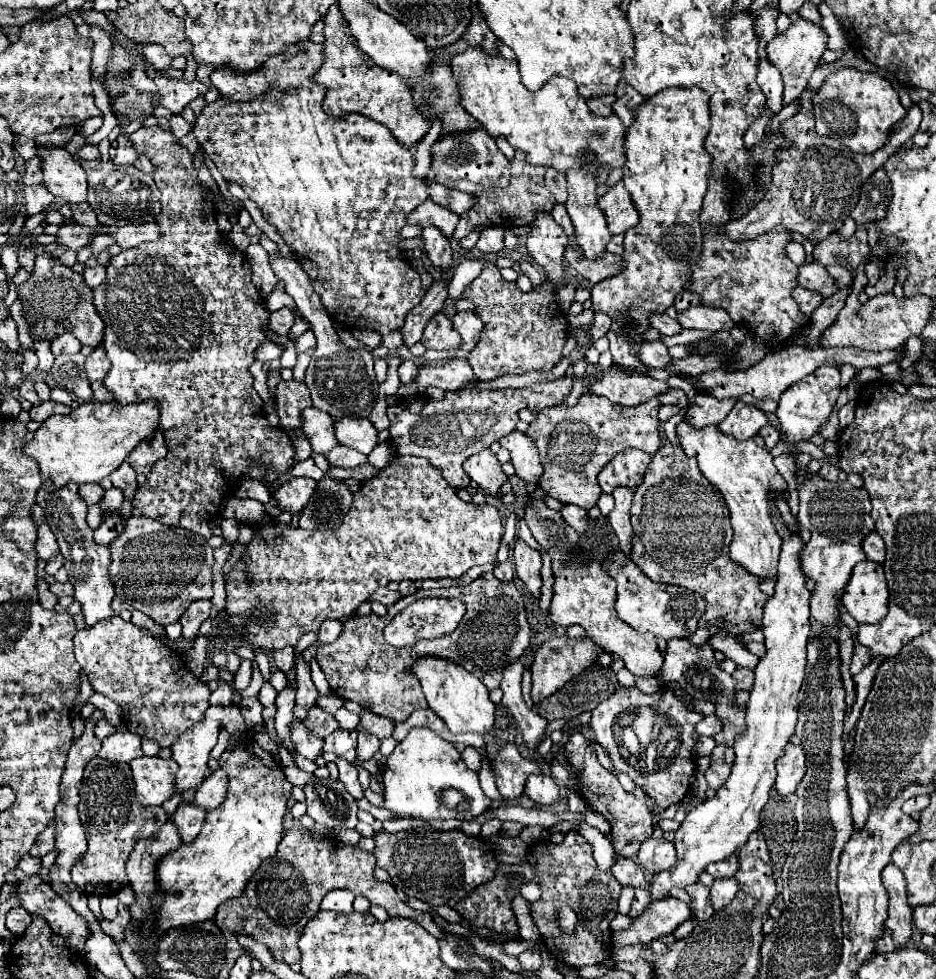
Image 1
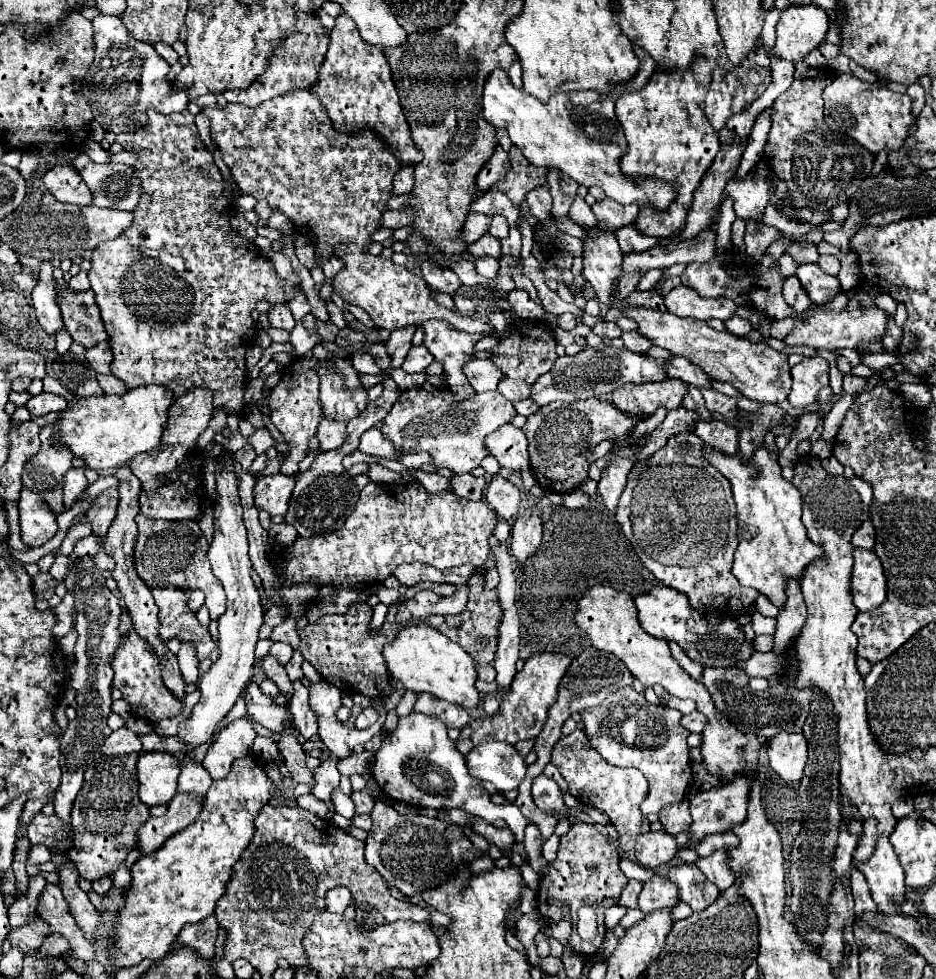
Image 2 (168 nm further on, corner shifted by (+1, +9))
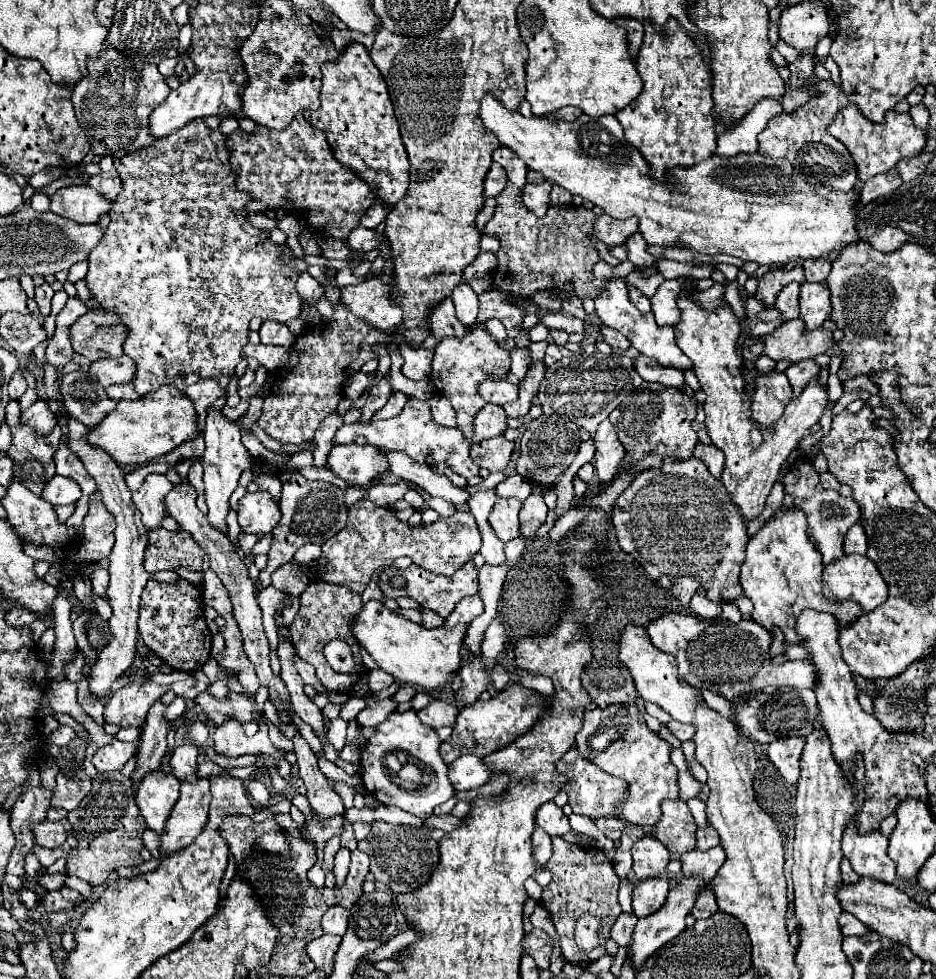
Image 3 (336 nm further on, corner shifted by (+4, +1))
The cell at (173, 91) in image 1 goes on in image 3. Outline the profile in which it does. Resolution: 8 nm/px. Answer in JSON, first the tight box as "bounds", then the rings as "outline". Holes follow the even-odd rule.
{"bounds":[71,48,171,156],"outline":[[[111,48],[105,50],[105,54],[99,56],[95,64],[91,64],[91,76],[85,76],[75,86],[71,100],[75,106],[75,118],[87,134],[93,154],[123,156],[153,142],[147,130],[149,114],[167,98],[169,92],[171,90],[157,66],[137,64],[135,60],[119,56],[119,52]]]}

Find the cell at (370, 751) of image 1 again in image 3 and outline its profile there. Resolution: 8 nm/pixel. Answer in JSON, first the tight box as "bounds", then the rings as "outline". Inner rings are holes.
{"bounds":[357,698,397,728],"outline":[[[385,698],[385,700],[377,700],[371,706],[367,706],[359,716],[357,722],[365,728],[375,728],[377,724],[381,724],[383,720],[387,720],[389,714],[393,714],[397,710],[397,702],[393,698]]]}

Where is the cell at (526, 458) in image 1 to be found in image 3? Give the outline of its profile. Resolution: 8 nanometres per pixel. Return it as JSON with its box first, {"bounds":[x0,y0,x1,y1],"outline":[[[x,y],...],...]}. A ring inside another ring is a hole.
{"bounds":[471,436,515,472],"outline":[[[495,436],[489,440],[475,442],[471,446],[471,460],[477,466],[487,468],[489,472],[499,472],[499,470],[507,468],[507,462],[511,458],[513,448],[515,448],[513,442],[505,440],[503,436]]]}

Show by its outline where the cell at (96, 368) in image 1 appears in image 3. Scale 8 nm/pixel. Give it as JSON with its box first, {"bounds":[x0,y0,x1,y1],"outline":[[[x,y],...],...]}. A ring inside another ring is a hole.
{"bounds":[89,354,135,388],"outline":[[[125,354],[119,358],[95,360],[89,366],[89,374],[105,388],[111,384],[127,384],[135,380],[135,362]]]}

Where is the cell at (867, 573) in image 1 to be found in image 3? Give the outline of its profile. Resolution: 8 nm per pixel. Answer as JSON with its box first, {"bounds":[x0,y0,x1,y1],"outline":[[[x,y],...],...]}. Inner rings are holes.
{"bounds":[823,554,889,612],"outline":[[[845,554],[839,560],[835,560],[833,564],[825,566],[823,582],[825,582],[825,596],[827,596],[827,600],[831,600],[831,602],[853,600],[853,602],[861,604],[865,612],[875,610],[889,596],[889,588],[887,588],[885,580],[881,578],[877,566],[863,554]]]}

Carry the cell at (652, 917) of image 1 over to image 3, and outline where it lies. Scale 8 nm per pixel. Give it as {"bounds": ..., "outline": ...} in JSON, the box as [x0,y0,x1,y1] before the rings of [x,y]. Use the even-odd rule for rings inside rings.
{"bounds":[633,878,669,918],"outline":[[[649,878],[639,880],[633,888],[633,912],[637,918],[645,918],[657,912],[667,900],[669,884],[665,878]]]}

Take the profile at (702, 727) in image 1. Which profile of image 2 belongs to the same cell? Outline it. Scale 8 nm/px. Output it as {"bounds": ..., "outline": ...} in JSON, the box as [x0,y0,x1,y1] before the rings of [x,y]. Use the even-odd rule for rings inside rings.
{"bounds":[682,712,708,732],"outline":[[[692,712],[692,714],[686,714],[684,718],[682,718],[682,726],[688,730],[688,732],[702,732],[704,728],[706,728],[706,724],[708,724],[708,720],[706,720],[706,716],[702,716],[702,712]]]}

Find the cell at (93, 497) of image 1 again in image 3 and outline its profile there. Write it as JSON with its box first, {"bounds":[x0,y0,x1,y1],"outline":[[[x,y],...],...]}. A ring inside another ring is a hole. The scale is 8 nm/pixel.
{"bounds":[43,474,81,506],"outline":[[[55,474],[45,490],[43,490],[43,498],[47,502],[51,502],[53,506],[59,506],[59,504],[73,504],[81,498],[81,488],[77,482],[73,482],[71,478],[63,478],[59,474]]]}

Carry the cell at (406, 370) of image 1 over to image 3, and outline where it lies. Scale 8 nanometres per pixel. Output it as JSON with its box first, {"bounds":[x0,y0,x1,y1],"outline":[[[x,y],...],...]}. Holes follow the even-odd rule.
{"bounds":[399,344,433,380],"outline":[[[399,344],[399,350],[401,350],[401,356],[405,360],[403,368],[401,368],[405,378],[409,378],[409,380],[427,380],[431,376],[433,350],[425,350],[425,348],[413,350],[407,344]]]}

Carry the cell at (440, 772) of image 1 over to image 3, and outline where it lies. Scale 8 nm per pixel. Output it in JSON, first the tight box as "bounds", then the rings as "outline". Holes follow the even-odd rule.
{"bounds":[361,710,453,818],"outline":[[[415,710],[393,712],[385,722],[375,728],[375,734],[361,748],[361,778],[365,790],[373,794],[381,804],[397,806],[419,818],[433,814],[435,806],[447,802],[453,796],[451,782],[447,780],[447,764],[439,756],[441,740],[433,728],[427,728],[417,718]],[[403,766],[415,766],[419,778],[407,778],[401,774]]]}

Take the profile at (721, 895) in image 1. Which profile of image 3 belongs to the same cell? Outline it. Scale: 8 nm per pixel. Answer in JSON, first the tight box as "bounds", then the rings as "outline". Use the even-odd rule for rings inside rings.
{"bounds":[681,846,725,882],"outline":[[[715,846],[711,850],[691,850],[681,856],[683,862],[683,874],[699,874],[705,882],[711,882],[717,870],[723,866],[725,850],[721,846]]]}

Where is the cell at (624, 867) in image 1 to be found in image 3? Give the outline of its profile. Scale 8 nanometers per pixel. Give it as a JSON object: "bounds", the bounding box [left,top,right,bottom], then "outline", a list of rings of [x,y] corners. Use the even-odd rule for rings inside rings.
{"bounds":[611,914,637,948],"outline":[[[621,914],[621,916],[617,918],[617,922],[613,924],[611,938],[613,938],[619,946],[629,948],[629,944],[631,944],[631,934],[633,934],[633,930],[635,930],[635,924],[637,924],[635,914],[631,914],[631,916]]]}

